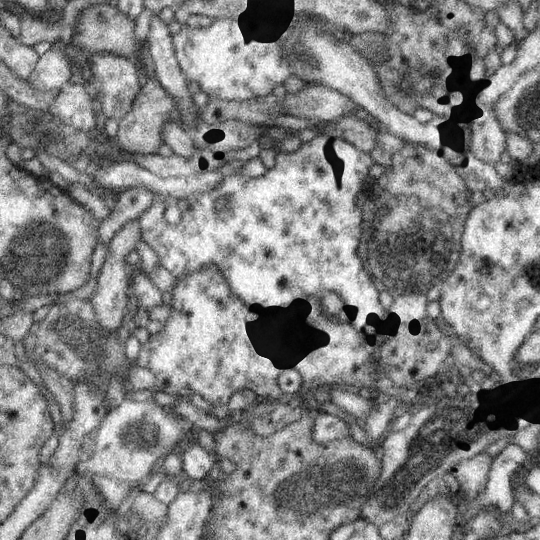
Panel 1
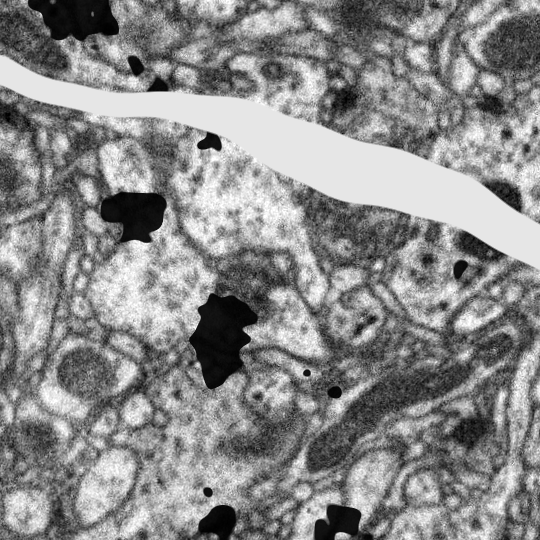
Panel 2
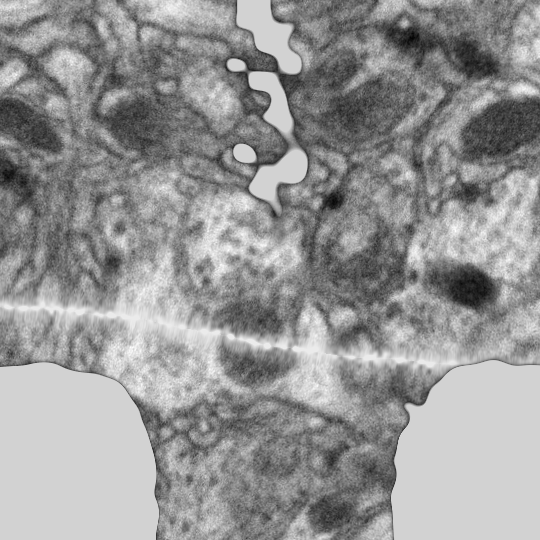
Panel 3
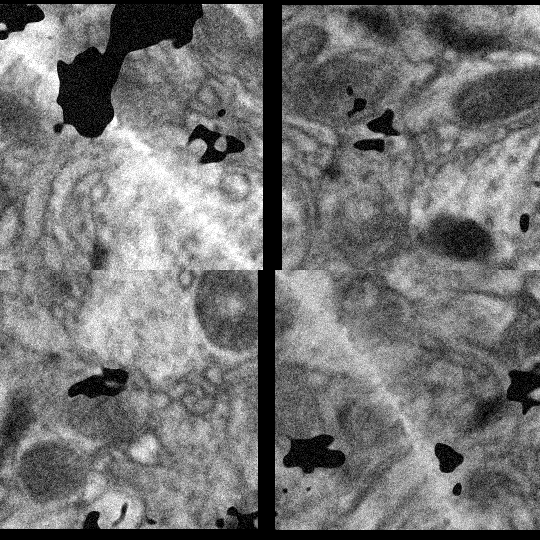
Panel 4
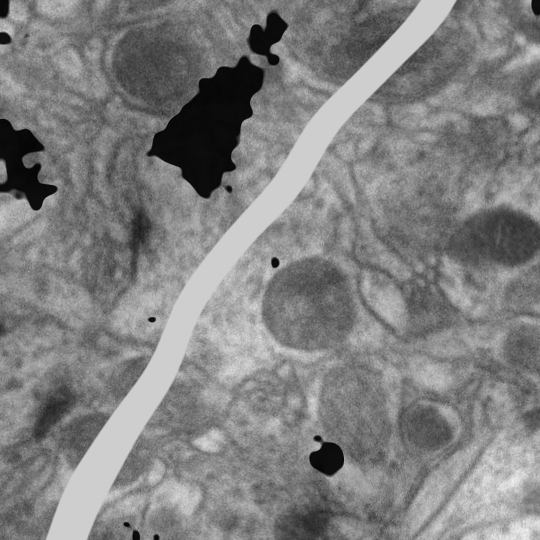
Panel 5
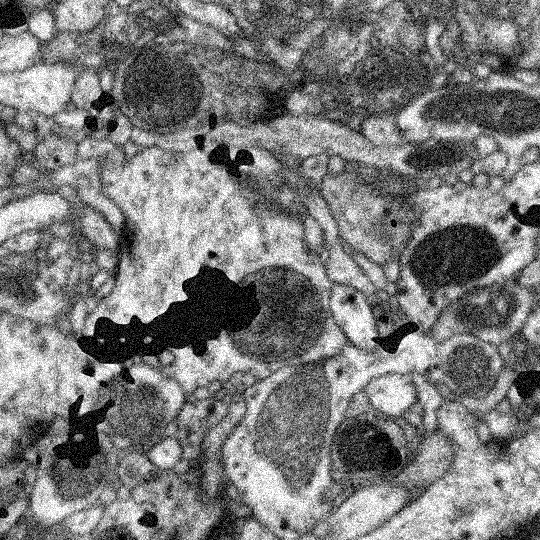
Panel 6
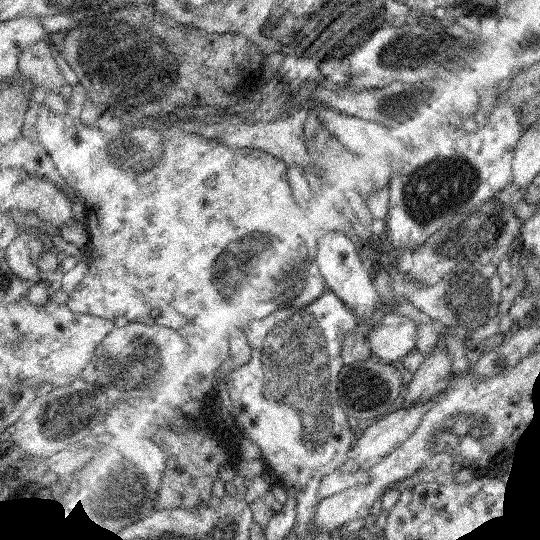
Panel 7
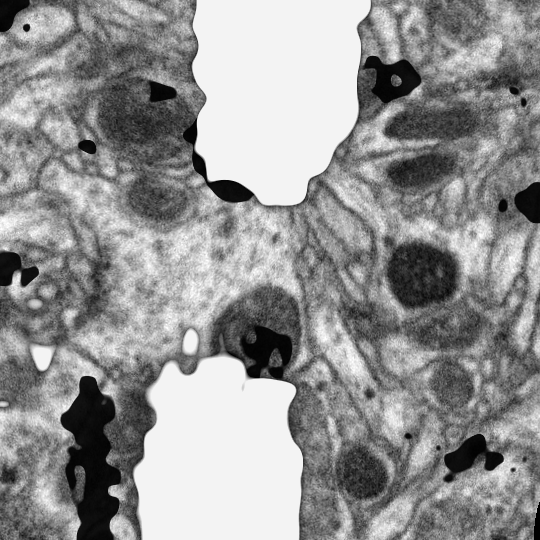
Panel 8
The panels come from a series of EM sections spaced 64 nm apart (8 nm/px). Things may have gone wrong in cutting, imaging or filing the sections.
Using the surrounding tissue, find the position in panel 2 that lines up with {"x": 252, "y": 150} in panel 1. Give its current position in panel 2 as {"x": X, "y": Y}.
{"x": 221, "y": 69}

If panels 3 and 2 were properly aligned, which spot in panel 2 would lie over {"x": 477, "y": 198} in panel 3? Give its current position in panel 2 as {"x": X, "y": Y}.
{"x": 502, "y": 111}

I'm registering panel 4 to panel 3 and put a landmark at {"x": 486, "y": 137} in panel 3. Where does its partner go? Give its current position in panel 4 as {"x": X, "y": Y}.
{"x": 485, "y": 104}

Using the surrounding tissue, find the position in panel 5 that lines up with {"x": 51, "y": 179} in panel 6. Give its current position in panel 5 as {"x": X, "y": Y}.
{"x": 51, "y": 162}

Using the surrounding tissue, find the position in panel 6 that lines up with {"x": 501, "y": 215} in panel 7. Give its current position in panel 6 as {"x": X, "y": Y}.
{"x": 508, "y": 296}

